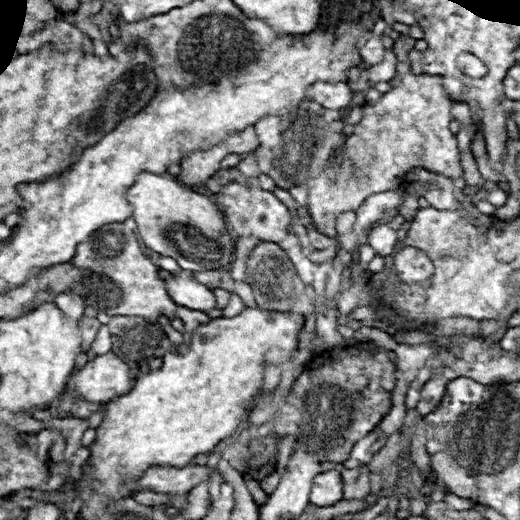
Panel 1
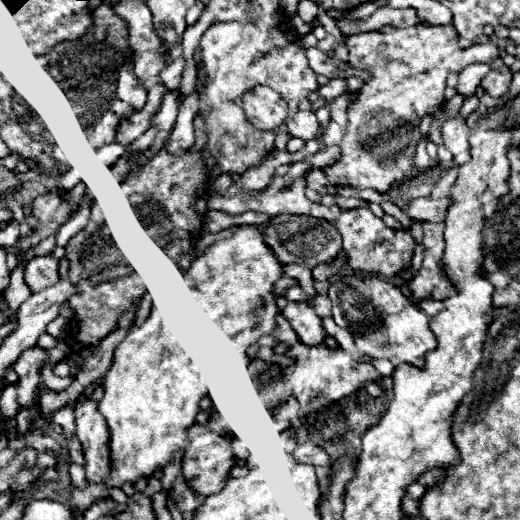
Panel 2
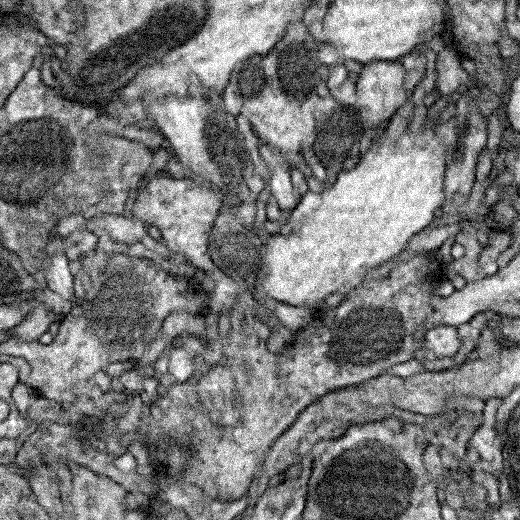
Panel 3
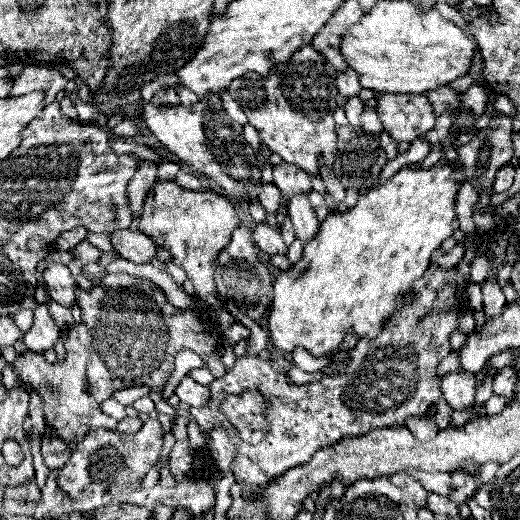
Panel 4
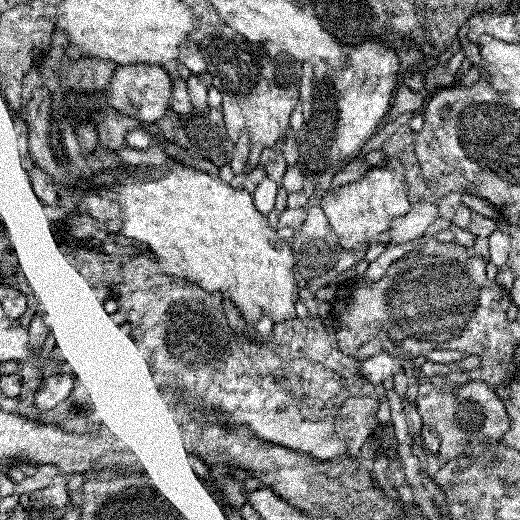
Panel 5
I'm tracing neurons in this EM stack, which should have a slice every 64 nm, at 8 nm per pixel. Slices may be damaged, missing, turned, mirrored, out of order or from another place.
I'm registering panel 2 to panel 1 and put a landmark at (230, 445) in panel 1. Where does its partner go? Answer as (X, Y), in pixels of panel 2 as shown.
(105, 354)

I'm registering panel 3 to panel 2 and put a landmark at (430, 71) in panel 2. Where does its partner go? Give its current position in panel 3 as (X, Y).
(59, 354)

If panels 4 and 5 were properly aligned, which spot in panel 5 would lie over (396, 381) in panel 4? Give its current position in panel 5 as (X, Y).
(181, 334)

